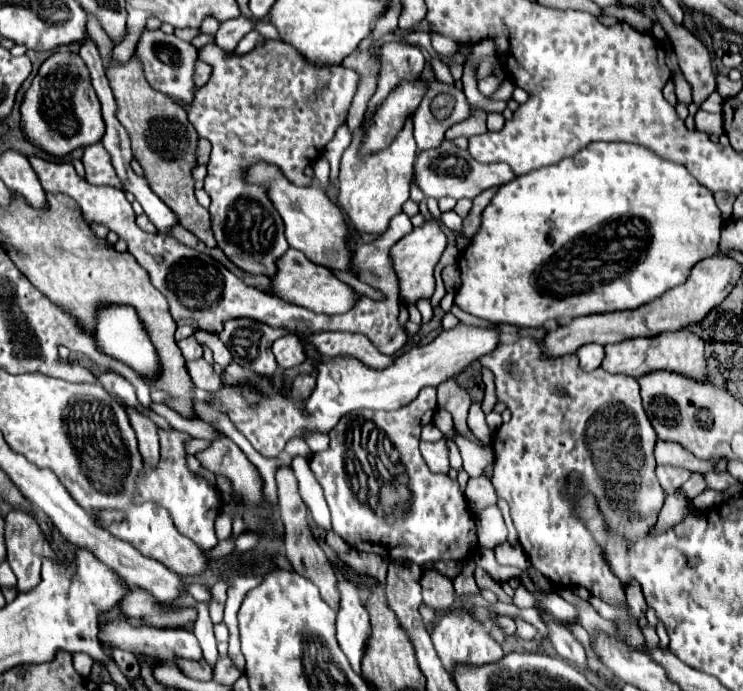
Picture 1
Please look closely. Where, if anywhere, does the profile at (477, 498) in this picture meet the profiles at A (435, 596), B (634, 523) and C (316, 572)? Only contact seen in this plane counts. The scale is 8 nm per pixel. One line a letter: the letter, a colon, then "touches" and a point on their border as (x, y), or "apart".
A: apart
B: touches (493, 487)
C: apart

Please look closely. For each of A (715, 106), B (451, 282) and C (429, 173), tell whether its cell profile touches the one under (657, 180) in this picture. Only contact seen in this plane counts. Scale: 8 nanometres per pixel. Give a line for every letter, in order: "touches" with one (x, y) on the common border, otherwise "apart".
A: apart
B: touches (460, 278)
C: touches (508, 182)

